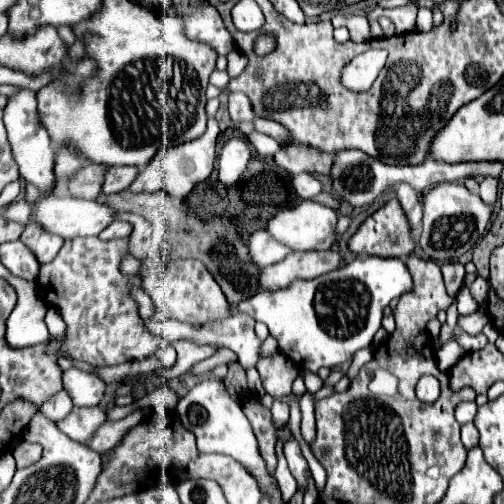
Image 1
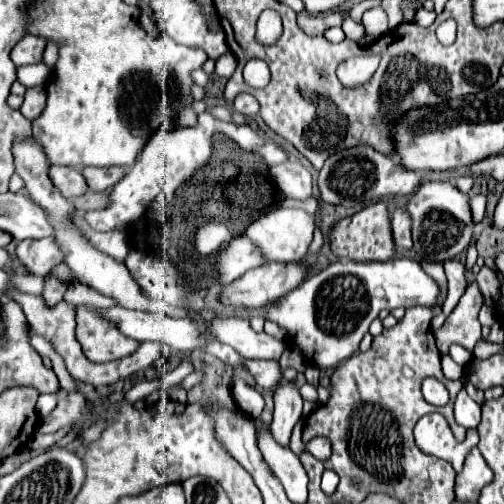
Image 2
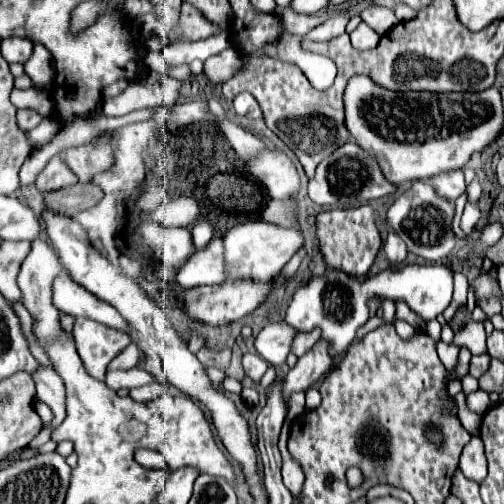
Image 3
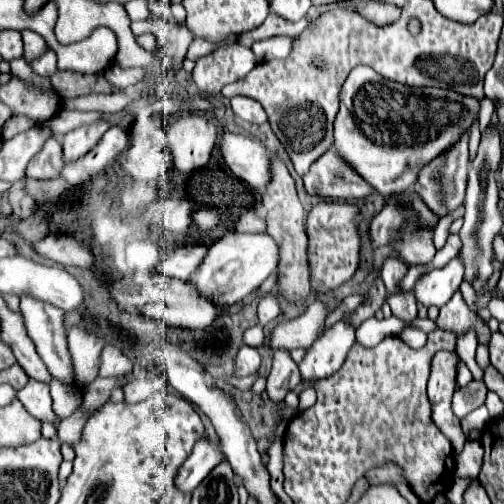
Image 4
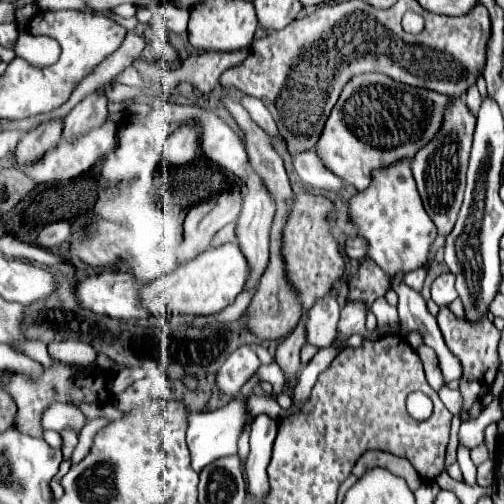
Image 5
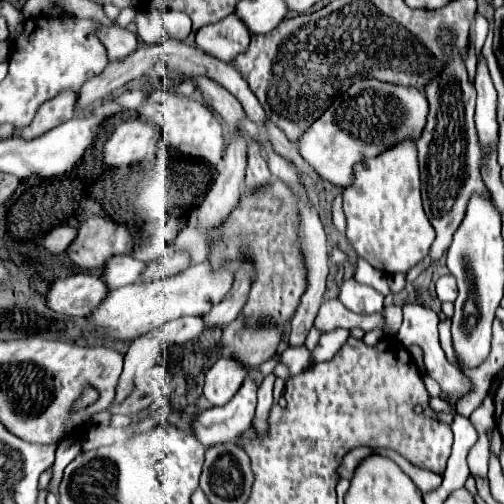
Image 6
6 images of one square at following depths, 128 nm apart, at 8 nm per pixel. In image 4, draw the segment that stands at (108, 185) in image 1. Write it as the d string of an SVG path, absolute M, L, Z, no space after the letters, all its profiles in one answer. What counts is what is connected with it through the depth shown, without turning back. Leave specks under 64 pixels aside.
M94 122L92 126L82 126L64 134L64 140L62 140L64 160L76 162L78 158L86 156L100 142L100 138L108 128L110 128L108 122Z

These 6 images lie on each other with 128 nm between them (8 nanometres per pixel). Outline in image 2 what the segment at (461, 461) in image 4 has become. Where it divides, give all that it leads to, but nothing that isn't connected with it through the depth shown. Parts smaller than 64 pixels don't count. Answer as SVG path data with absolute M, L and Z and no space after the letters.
M474 448L464 462L464 470L456 476L454 494L458 502L478 502L482 488L492 482L494 472L490 472L486 460L480 456L480 450Z

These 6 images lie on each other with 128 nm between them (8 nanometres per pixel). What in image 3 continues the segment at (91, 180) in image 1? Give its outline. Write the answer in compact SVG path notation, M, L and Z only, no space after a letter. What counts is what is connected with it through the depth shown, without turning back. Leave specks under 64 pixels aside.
M54 156L46 164L46 168L38 174L36 188L40 192L54 192L54 190L62 190L62 188L74 186L76 182L78 182L76 180L76 174L58 156Z

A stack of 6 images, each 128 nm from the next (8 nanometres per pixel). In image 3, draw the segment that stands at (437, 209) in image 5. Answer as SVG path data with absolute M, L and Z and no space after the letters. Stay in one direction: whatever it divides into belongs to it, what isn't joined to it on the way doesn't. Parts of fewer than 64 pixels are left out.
M456 170L456 172L442 172L440 176L430 178L432 186L436 188L436 192L440 192L440 196L448 196L448 200L456 200L460 194L464 194L466 186L464 186L464 172Z

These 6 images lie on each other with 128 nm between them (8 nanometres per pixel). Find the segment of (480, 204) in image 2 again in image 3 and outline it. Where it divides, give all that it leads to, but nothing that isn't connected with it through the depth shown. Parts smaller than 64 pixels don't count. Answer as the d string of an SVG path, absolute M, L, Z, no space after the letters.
M468 202L468 204L466 204L466 208L464 208L464 214L462 214L462 224L460 224L462 232L464 232L466 236L470 236L478 220L480 220L480 208L478 208L476 204Z

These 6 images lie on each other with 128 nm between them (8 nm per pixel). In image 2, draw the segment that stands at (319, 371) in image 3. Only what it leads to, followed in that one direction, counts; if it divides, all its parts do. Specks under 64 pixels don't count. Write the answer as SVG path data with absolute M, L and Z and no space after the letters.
M282 384L274 392L274 420L270 424L270 432L274 440L290 448L290 434L296 422L302 418L302 396L298 392L296 384Z

